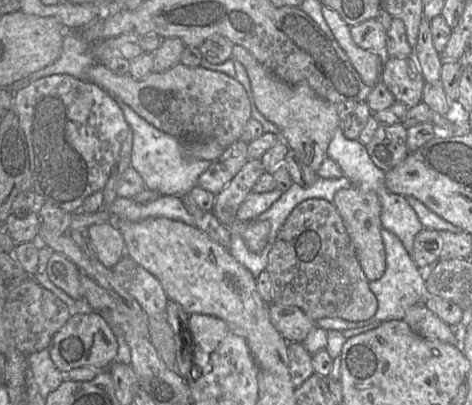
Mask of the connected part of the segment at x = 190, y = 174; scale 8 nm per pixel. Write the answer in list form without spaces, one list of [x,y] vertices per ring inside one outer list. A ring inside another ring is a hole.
[[[115,97],[125,120],[133,133],[131,167],[142,177],[145,187],[164,196],[188,194],[197,185],[198,177],[207,170],[211,161],[197,160],[188,162],[182,156],[182,142],[170,136],[141,118],[130,106]]]

